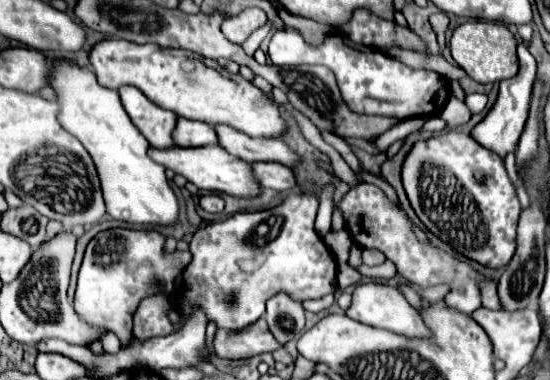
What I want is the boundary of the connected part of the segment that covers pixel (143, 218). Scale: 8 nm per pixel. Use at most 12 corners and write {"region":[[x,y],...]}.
{"region":[[64,58],[58,120],[94,160],[106,210],[128,224],[178,218],[164,166],[118,90]]}

